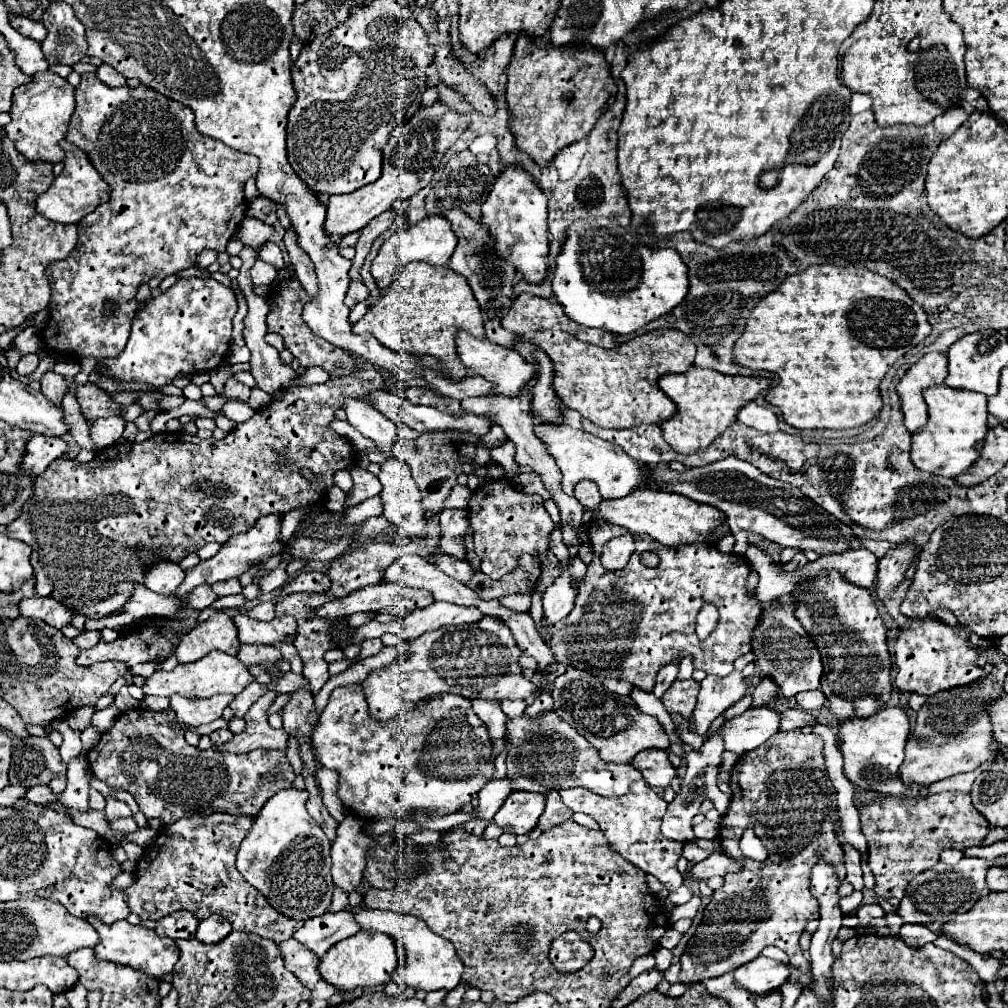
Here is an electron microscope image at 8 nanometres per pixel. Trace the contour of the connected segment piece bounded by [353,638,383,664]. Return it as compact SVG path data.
M373 638L365 640L361 645L361 651L359 655L353 660L353 664L357 663L361 659L376 655L383 647L380 638Z

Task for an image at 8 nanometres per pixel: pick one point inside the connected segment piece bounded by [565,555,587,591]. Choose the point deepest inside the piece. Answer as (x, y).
(575, 566)

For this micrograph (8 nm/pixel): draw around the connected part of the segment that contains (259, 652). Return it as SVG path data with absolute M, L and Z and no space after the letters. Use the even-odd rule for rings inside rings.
M241 645L237 657L239 657L241 661L245 661L247 665L261 665L263 661L267 661L267 663L263 663L263 665L271 671L271 677L275 677L277 667L273 667L271 661L281 659L281 651L279 651L279 647L275 647L275 645Z

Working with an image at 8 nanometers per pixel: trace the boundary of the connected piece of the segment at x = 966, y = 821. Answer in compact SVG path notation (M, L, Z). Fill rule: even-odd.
M945 791L929 795L921 801L881 797L875 803L859 803L861 829L869 845L869 869L875 875L875 893L879 897L903 899L909 881L933 867L941 851L965 851L973 845L983 845L989 833L989 823L971 803L971 795L959 791Z

